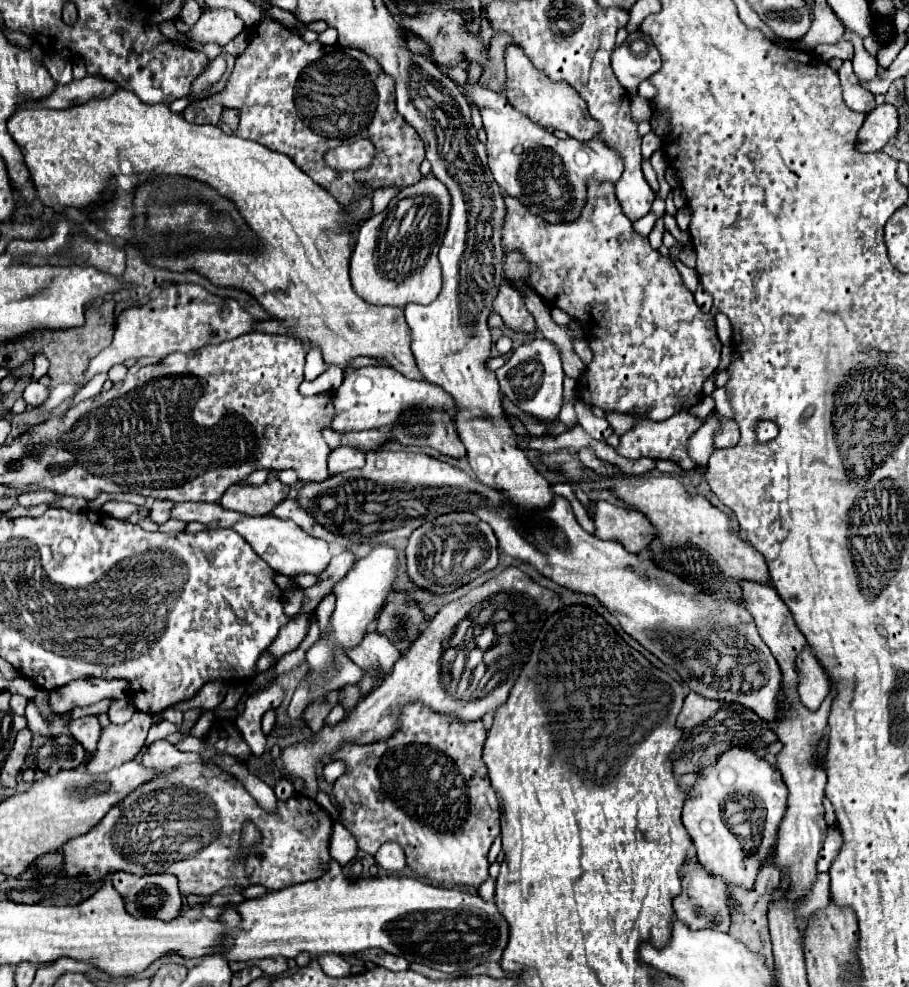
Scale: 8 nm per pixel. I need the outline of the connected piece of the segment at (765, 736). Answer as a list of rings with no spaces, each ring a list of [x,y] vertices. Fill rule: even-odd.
[[[690,692],[684,700],[684,708],[678,716],[678,724],[684,728],[686,726],[686,736],[682,740],[682,744],[678,744],[676,748],[676,756],[674,756],[674,766],[676,766],[676,774],[688,774],[688,772],[698,772],[704,770],[708,766],[714,766],[718,756],[724,754],[730,748],[736,746],[744,746],[752,752],[758,752],[770,744],[776,742],[776,734],[772,732],[772,728],[768,726],[766,720],[762,720],[760,716],[756,716],[752,710],[744,708],[744,706],[736,706],[728,718],[722,720],[722,702],[718,700],[708,700],[696,692]]]

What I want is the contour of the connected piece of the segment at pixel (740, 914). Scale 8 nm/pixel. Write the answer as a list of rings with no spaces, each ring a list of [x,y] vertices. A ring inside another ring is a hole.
[[[770,856],[770,860],[766,860],[762,864],[760,874],[756,878],[756,884],[750,892],[736,888],[736,886],[728,888],[728,904],[730,904],[730,914],[732,914],[732,926],[730,926],[728,934],[734,936],[736,940],[744,942],[750,950],[764,954],[770,968],[772,968],[772,942],[770,942],[770,932],[768,932],[766,910],[768,910],[768,904],[772,900],[772,892],[778,888],[778,884],[780,884],[780,872],[776,872],[772,856]]]

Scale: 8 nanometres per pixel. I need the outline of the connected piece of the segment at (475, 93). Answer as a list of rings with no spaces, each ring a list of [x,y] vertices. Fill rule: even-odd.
[[[462,68],[442,70],[450,76],[464,94],[472,96],[472,102],[480,108],[484,128],[488,132],[488,164],[494,174],[498,186],[512,198],[520,200],[532,214],[544,218],[550,224],[574,222],[580,218],[580,212],[586,204],[588,182],[612,182],[622,176],[622,158],[616,156],[600,138],[592,138],[586,142],[568,138],[560,140],[538,124],[530,122],[524,114],[520,114],[502,94],[496,94],[488,88],[480,88],[478,84],[470,86],[468,76]]]

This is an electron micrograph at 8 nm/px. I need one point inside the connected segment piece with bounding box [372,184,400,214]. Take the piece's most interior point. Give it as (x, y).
(381, 197)

